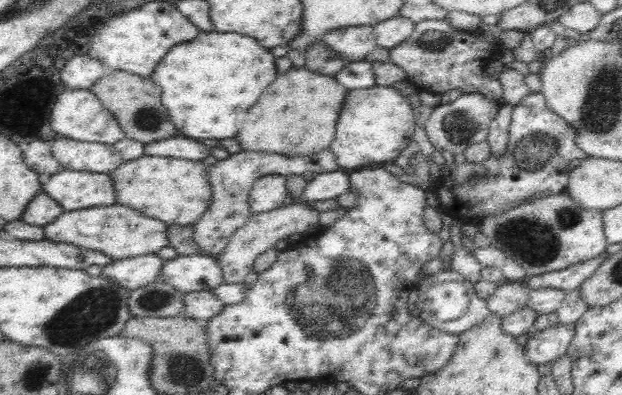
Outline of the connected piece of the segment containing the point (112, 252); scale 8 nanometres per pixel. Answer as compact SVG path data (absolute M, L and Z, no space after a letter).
M120 204L62 211L50 224L44 224L44 239L53 243L74 245L80 250L98 251L111 259L120 260L158 252L168 246L167 224Z

